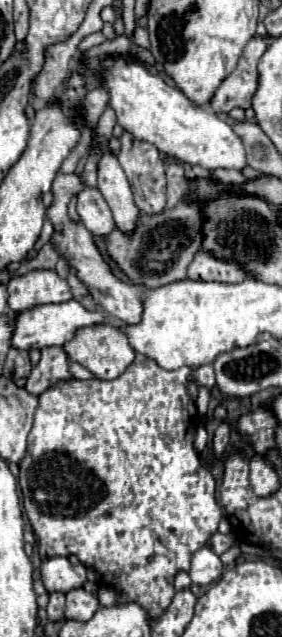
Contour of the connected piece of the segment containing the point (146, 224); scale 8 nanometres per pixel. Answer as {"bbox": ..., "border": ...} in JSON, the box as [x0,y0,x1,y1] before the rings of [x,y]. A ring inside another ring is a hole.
{"bbox":[104,162,202,288],"border":[[[182,162],[166,164],[168,202],[162,214],[140,214],[138,226],[132,234],[114,228],[104,240],[110,258],[128,276],[130,282],[146,288],[158,288],[186,278],[186,268],[202,246],[202,210],[190,194],[192,182],[186,178]]]}

